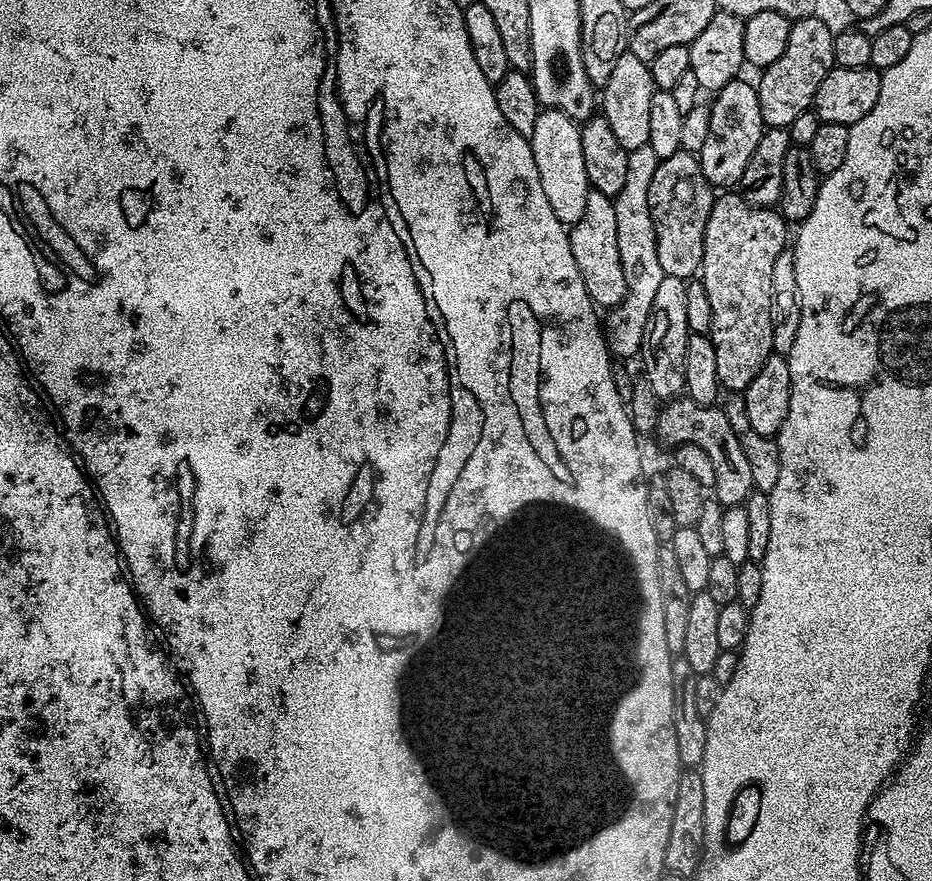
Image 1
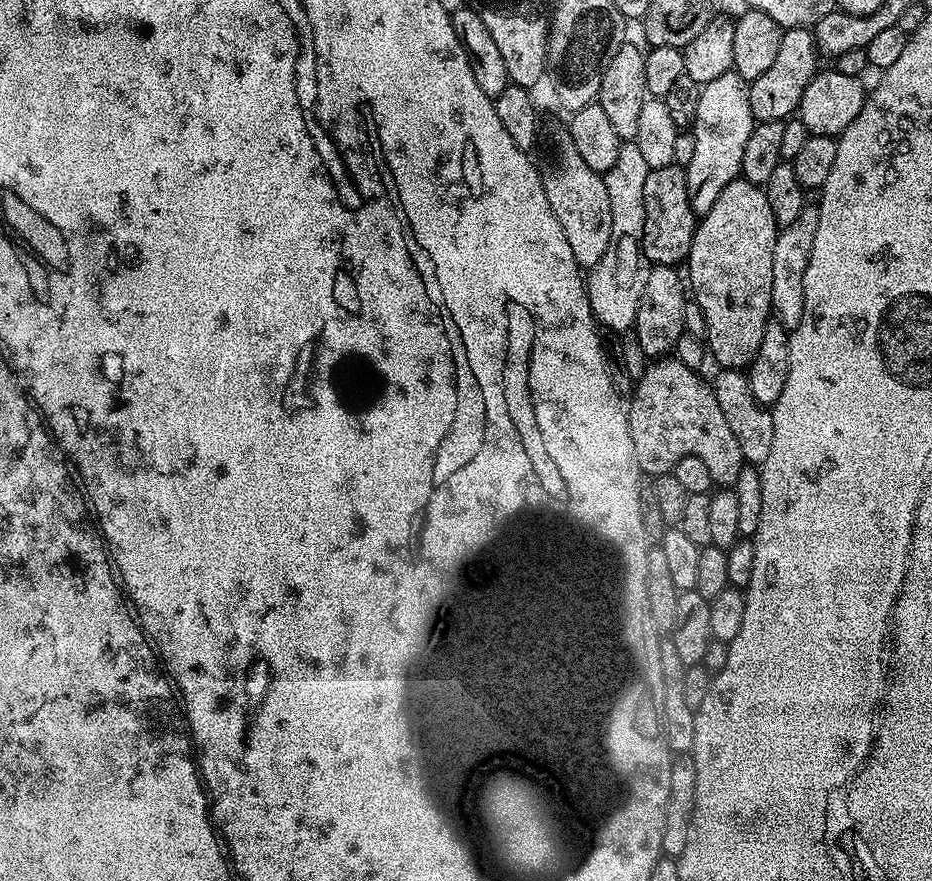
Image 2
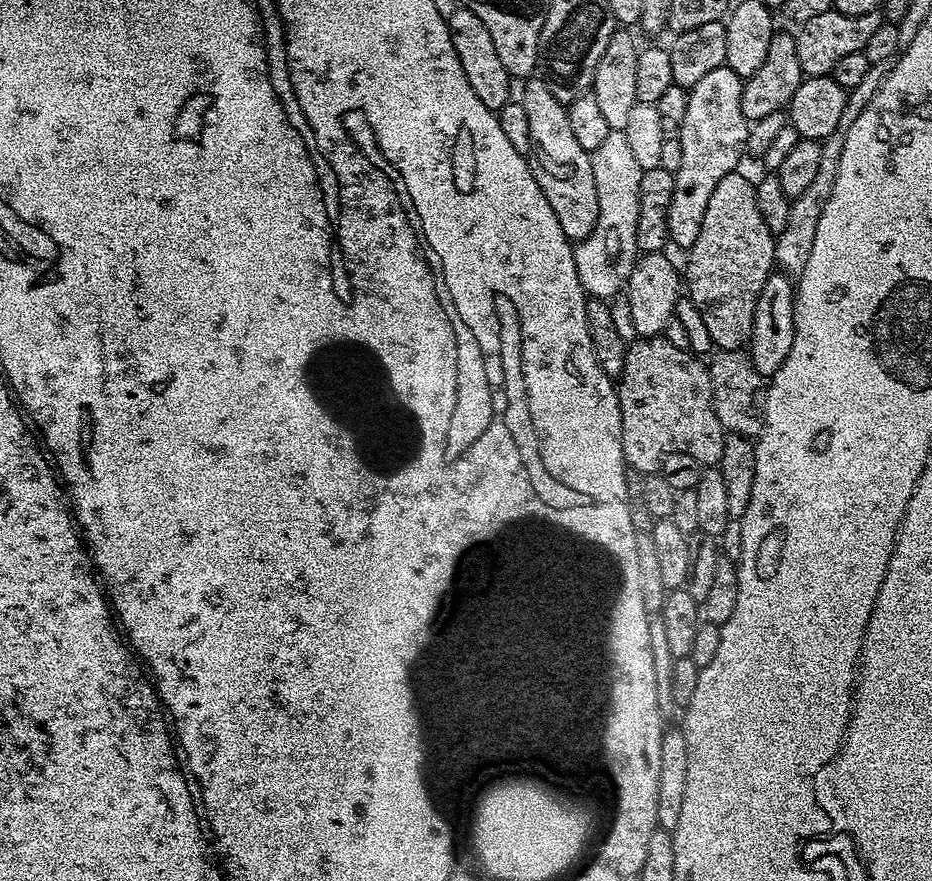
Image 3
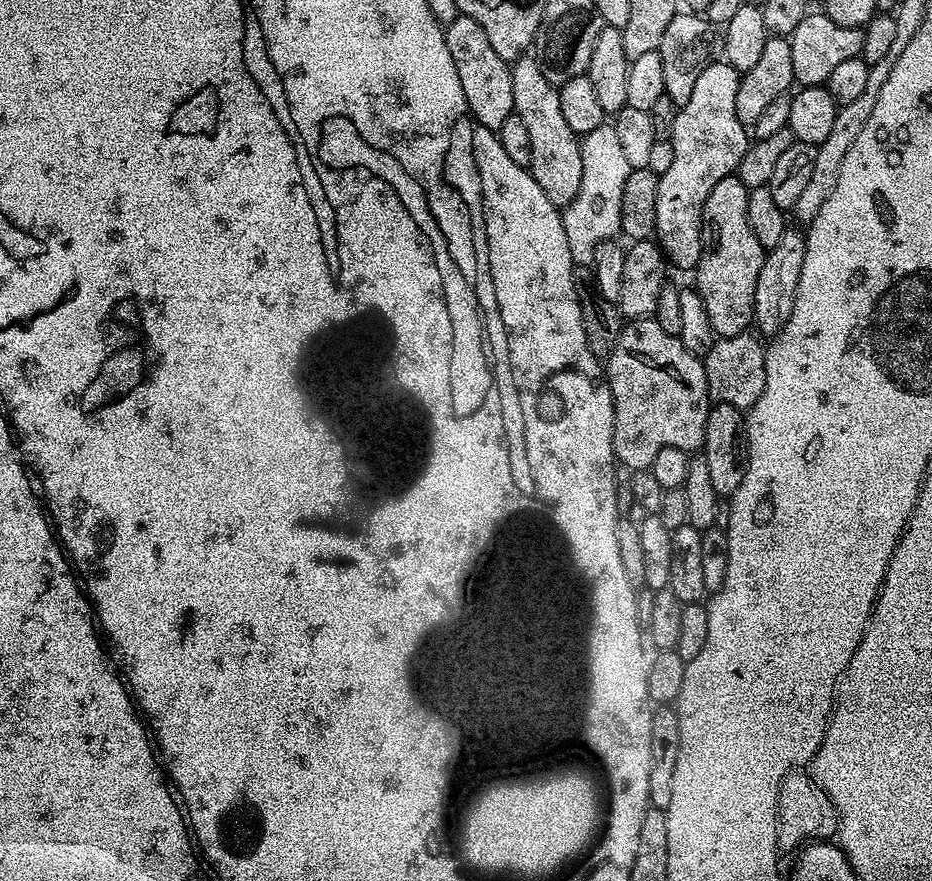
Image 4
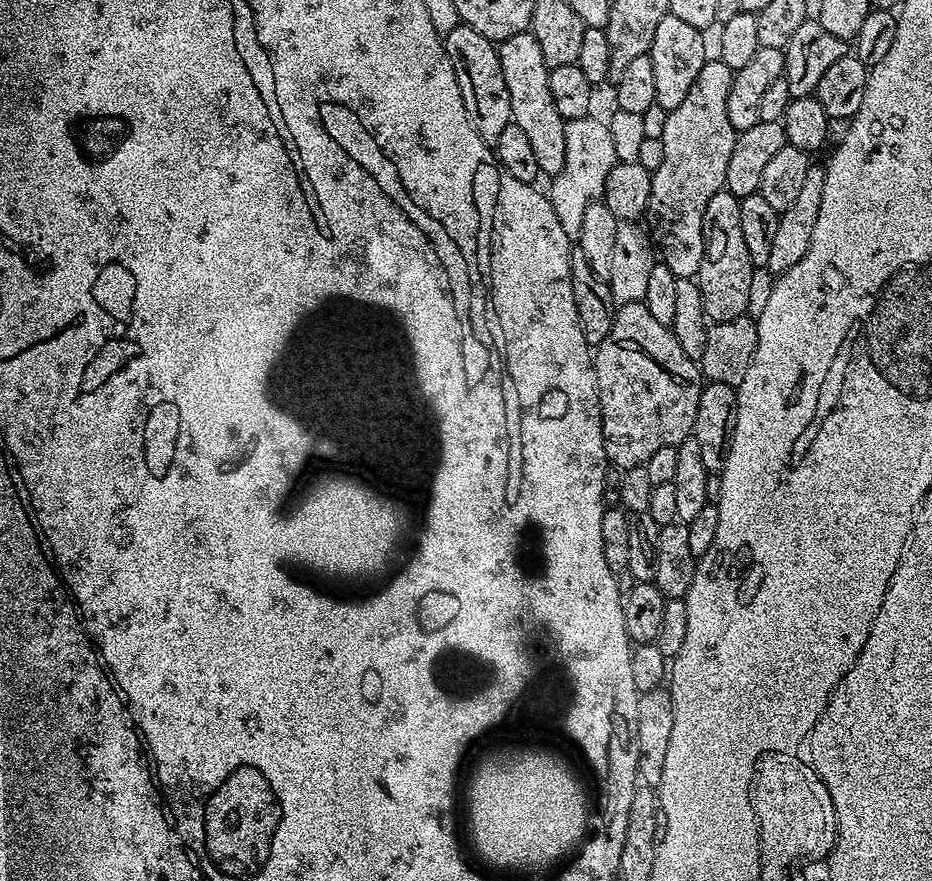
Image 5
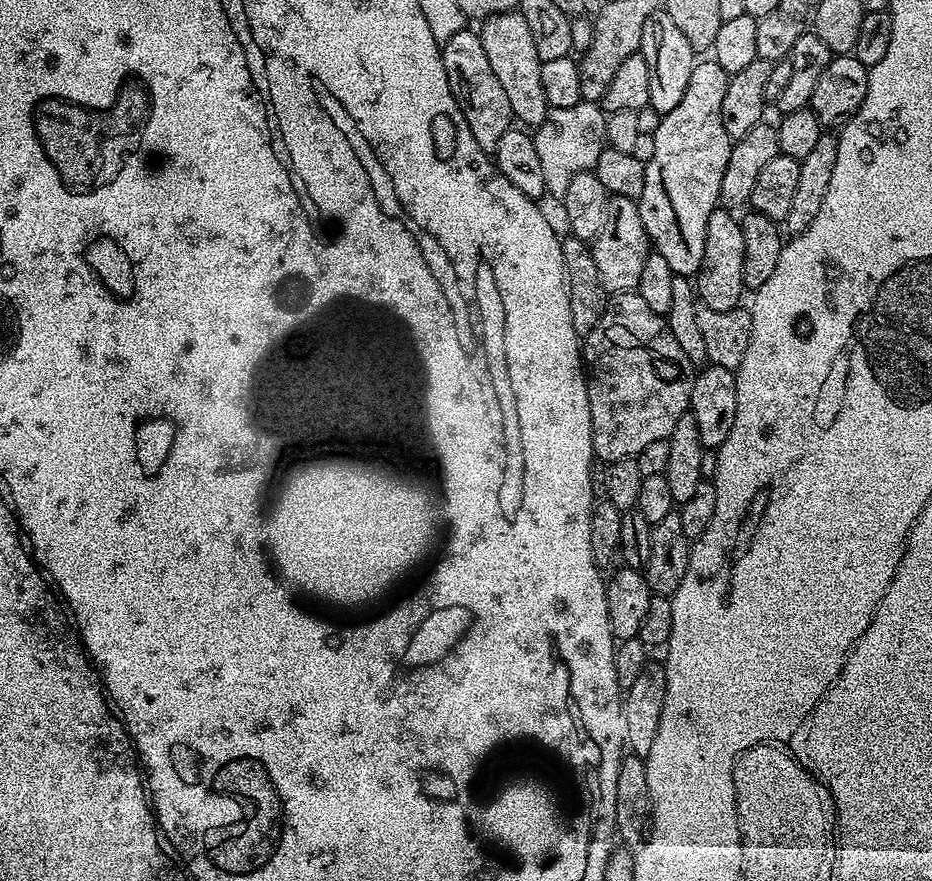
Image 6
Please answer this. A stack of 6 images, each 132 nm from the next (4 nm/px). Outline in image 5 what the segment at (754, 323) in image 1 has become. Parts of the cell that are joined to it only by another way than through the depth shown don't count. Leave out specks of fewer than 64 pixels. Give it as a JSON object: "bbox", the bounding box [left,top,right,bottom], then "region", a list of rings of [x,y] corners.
{"bbox":[698,190,754,321],"region":[[[721,190],[706,202],[706,210],[702,214],[702,230],[704,231],[704,257],[700,263],[698,283],[702,294],[702,306],[709,321],[733,320],[749,311],[748,303],[752,300],[752,272],[754,265],[750,258],[750,250],[746,250],[746,238],[742,235],[742,210],[740,197]]]}

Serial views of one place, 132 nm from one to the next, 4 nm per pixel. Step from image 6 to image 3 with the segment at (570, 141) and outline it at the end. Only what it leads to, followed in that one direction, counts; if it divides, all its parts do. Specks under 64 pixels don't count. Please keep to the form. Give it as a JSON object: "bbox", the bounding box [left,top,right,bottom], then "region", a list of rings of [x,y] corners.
{"bbox":[574,130,643,301],"region":[[[613,130],[602,146],[590,153],[594,166],[594,186],[598,186],[598,222],[586,239],[574,248],[578,282],[589,297],[611,301],[625,291],[638,259],[638,202],[643,170],[634,159],[626,134]]]}

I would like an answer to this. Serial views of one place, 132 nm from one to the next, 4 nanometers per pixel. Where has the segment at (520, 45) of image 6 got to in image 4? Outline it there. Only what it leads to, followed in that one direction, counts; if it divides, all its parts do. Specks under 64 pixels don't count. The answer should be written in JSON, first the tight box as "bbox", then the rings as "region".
{"bbox":[511,54,582,208],"region":[[[525,54],[511,65],[512,85],[514,86],[514,115],[522,118],[530,134],[530,169],[533,178],[542,186],[542,191],[554,206],[567,208],[582,186],[581,137],[564,121],[558,102],[559,87],[552,84],[542,74],[542,66],[535,55]]]}

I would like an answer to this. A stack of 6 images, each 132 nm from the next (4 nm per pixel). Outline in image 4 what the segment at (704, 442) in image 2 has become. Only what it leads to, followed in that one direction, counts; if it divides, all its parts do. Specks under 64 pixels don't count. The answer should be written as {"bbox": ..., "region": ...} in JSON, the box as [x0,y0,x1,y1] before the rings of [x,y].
{"bbox":[606,318,710,470],"region":[[[655,318],[627,321],[621,327],[616,345],[622,346],[622,350],[626,350],[626,352],[634,350],[634,352],[650,354],[652,358],[668,358],[664,364],[676,366],[676,402],[672,400],[668,404],[670,408],[662,410],[662,412],[642,412],[642,414],[630,416],[630,410],[626,408],[626,400],[624,400],[626,396],[618,394],[618,392],[622,392],[622,384],[616,380],[616,374],[618,374],[616,358],[614,358],[614,362],[606,362],[606,374],[614,374],[607,378],[614,402],[612,441],[617,461],[623,467],[625,464],[628,470],[648,470],[651,469],[658,450],[666,450],[666,446],[678,446],[678,450],[689,454],[703,449],[706,418],[710,407],[703,359],[690,354],[690,350],[686,350],[686,346],[682,346],[679,336],[666,334],[666,330],[662,330],[662,326],[658,326]]]}

